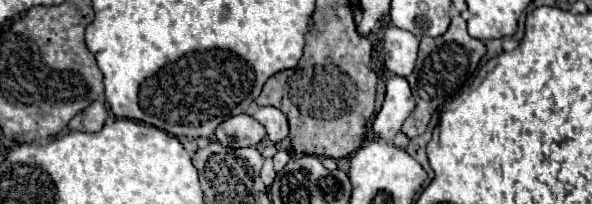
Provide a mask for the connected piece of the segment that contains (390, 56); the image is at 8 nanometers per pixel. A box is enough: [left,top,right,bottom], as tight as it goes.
[384,26,420,76]

